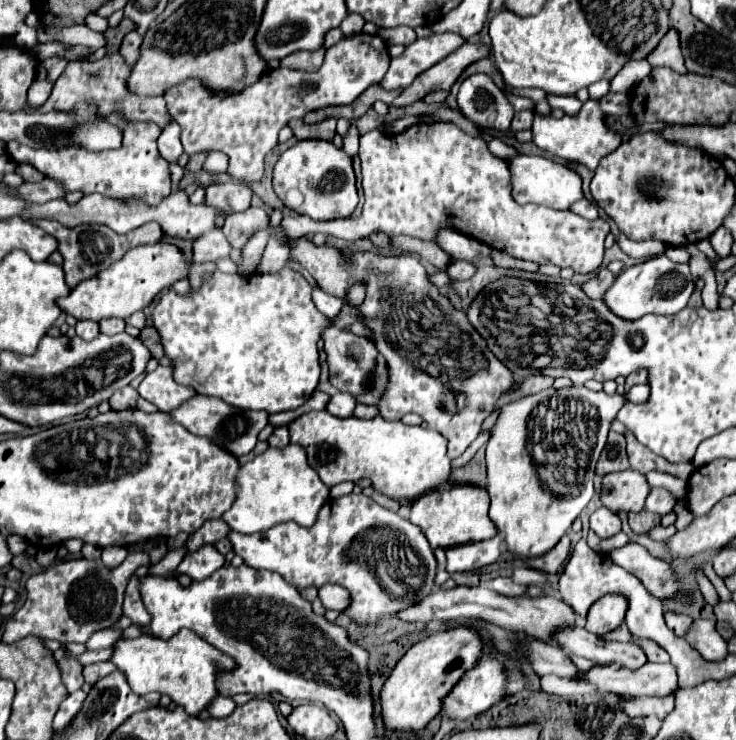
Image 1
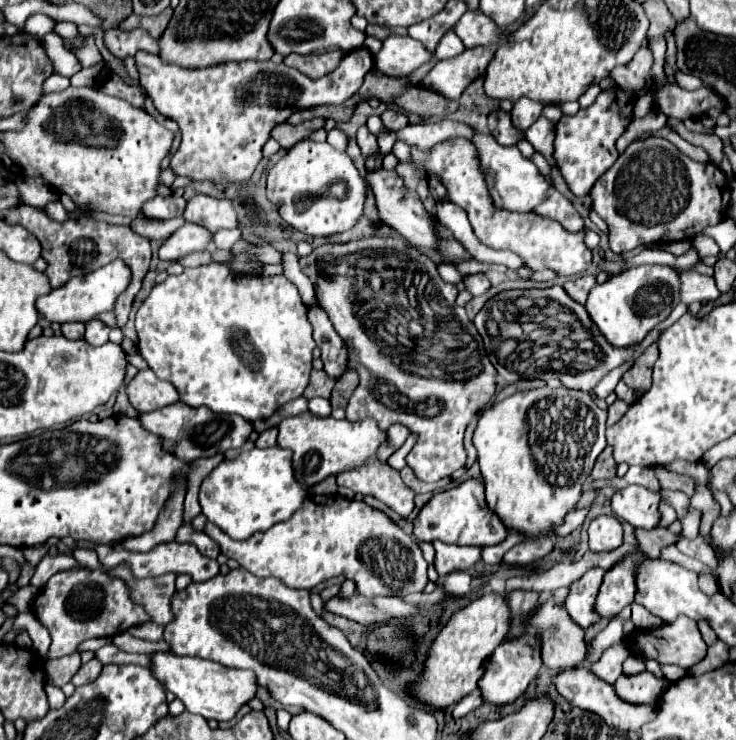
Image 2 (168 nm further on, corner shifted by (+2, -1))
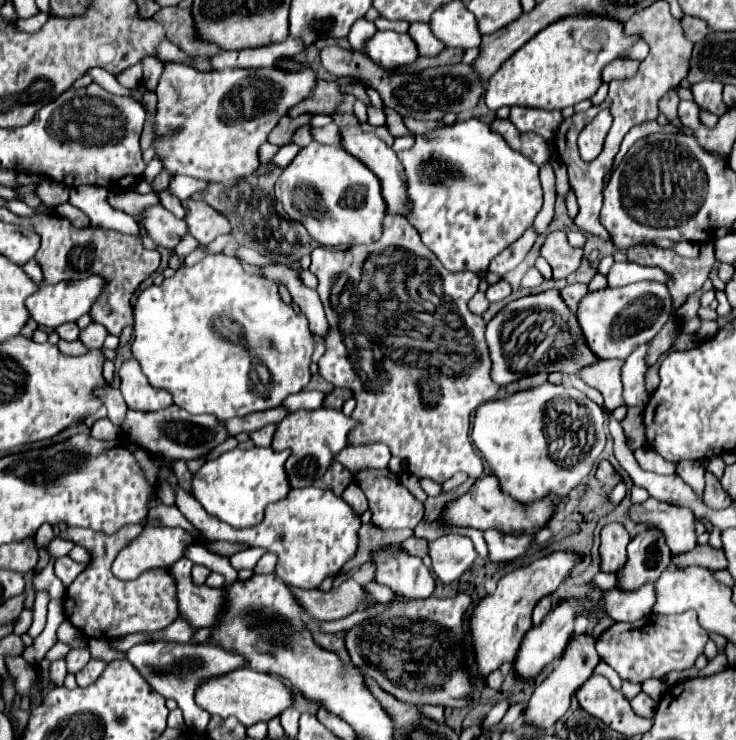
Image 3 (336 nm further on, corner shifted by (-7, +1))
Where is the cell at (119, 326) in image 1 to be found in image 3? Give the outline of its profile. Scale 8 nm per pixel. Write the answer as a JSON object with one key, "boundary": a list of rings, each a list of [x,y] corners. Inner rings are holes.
{"boundary":[[[92,322],[86,330],[80,332],[80,338],[78,338],[78,340],[80,340],[84,346],[88,346],[88,348],[102,348],[106,336],[108,336],[108,332],[104,330],[104,326],[98,326],[98,324]]]}

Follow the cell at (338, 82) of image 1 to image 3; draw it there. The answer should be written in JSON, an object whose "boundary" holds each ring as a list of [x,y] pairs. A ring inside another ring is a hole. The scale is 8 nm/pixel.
{"boundary":[[[168,62],[164,66],[160,84],[156,88],[156,96],[158,96],[156,122],[154,122],[156,138],[152,142],[152,148],[172,176],[186,174],[206,182],[228,182],[228,180],[244,178],[260,166],[258,162],[260,144],[266,142],[268,134],[278,124],[278,120],[292,106],[296,106],[300,100],[304,100],[310,94],[314,84],[316,84],[314,70],[288,74],[278,68],[262,68],[262,70],[226,68],[226,70],[214,70],[210,74],[202,74],[186,64]]]}

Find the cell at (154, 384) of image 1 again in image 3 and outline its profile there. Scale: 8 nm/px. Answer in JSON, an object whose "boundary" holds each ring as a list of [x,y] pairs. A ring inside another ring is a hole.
{"boundary":[[[130,358],[120,370],[120,392],[132,410],[162,410],[172,404],[172,396],[166,390],[156,390],[148,384],[146,376],[140,370],[140,364]]]}

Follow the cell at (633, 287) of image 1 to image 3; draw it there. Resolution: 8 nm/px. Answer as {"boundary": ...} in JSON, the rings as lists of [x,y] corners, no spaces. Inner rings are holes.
{"boundary":[[[636,282],[624,288],[604,288],[588,292],[578,306],[576,318],[586,346],[600,360],[624,360],[634,348],[650,342],[670,318],[672,300],[662,282]]]}

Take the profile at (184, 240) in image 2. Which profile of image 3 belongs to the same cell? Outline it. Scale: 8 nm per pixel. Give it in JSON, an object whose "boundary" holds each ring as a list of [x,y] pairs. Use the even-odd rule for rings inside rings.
{"boundary":[[[160,204],[142,210],[142,220],[140,220],[138,224],[146,230],[146,234],[148,234],[158,246],[164,246],[164,248],[168,248],[168,250],[176,248],[176,244],[180,242],[180,238],[182,238],[184,234],[188,234],[186,222],[174,218],[174,216],[172,216],[164,206],[160,206]]]}

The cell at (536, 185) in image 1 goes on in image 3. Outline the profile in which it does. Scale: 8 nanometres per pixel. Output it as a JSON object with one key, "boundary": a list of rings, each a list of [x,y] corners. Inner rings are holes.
{"boundary":[[[470,118],[466,122],[456,122],[452,126],[438,126],[430,132],[424,132],[420,136],[414,136],[414,146],[408,148],[408,150],[402,150],[398,152],[398,158],[404,166],[404,174],[408,178],[408,202],[410,202],[410,210],[404,214],[406,220],[418,230],[424,246],[428,250],[432,250],[436,254],[436,258],[442,262],[442,266],[448,270],[448,272],[480,272],[480,270],[486,270],[490,260],[500,254],[504,248],[508,248],[512,242],[516,242],[524,230],[528,230],[532,226],[532,220],[536,218],[536,214],[540,212],[542,208],[542,186],[540,186],[540,176],[538,176],[538,168],[528,160],[524,158],[522,154],[516,154],[516,150],[512,150],[504,138],[500,138],[500,134],[494,134],[490,130],[490,126],[478,118]]]}

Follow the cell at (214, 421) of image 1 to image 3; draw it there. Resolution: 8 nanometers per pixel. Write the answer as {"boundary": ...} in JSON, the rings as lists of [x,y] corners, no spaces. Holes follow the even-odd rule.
{"boundary":[[[168,406],[158,412],[140,412],[140,410],[128,410],[126,418],[122,422],[122,432],[130,442],[136,442],[138,446],[144,446],[150,454],[168,456],[170,460],[192,460],[198,456],[206,456],[210,448],[224,442],[228,438],[224,426],[214,416],[194,416],[186,410],[180,410],[178,406]]]}

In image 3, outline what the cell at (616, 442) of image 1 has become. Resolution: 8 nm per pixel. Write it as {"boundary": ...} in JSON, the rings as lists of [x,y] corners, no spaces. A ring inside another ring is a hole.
{"boundary":[[[602,460],[602,462],[600,462],[600,466],[598,466],[598,470],[596,470],[596,478],[598,478],[602,484],[610,486],[610,488],[614,488],[614,486],[622,480],[620,474],[612,468],[612,464],[610,464],[608,460]]]}

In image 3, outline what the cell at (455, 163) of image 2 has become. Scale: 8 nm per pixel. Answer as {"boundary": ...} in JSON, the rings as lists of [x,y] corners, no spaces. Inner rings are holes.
{"boundary":[[[550,232],[540,250],[546,262],[554,270],[554,280],[562,280],[576,272],[582,260],[582,248],[570,248],[564,232]]]}

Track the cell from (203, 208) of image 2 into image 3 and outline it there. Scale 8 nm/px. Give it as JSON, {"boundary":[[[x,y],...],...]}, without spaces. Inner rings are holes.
{"boundary":[[[190,198],[190,200],[182,202],[182,206],[186,210],[184,220],[188,222],[188,234],[192,238],[196,238],[200,242],[200,246],[206,246],[216,236],[230,232],[228,220],[220,212],[210,208],[204,200],[192,200]]]}

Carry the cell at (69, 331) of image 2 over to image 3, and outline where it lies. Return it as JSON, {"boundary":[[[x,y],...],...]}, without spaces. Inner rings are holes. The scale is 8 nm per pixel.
{"boundary":[[[68,322],[68,324],[64,324],[64,326],[58,326],[54,332],[56,332],[62,340],[68,340],[68,342],[76,340],[78,334],[80,334],[80,330],[78,330],[78,326],[76,326],[74,322]]]}

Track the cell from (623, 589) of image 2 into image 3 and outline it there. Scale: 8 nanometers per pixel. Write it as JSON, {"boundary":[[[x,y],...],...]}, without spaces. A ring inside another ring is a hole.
{"boundary":[[[644,530],[628,544],[628,562],[618,572],[618,588],[636,590],[646,582],[656,582],[670,568],[672,554],[660,530]]]}

